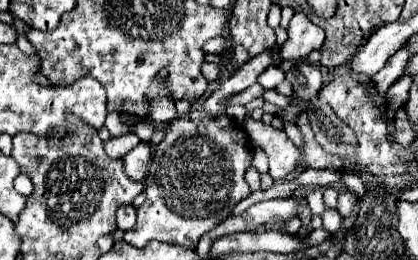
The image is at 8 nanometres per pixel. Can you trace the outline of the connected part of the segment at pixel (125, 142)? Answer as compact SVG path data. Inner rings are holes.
M131 132L127 136L119 136L119 138L109 138L103 142L103 148L107 150L107 154L111 158L123 158L131 148L135 148L141 140Z

